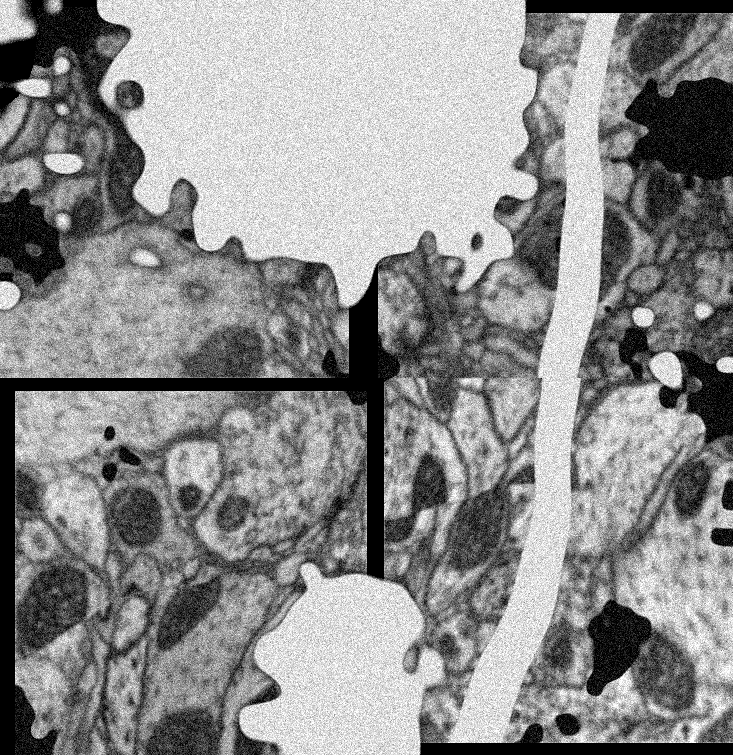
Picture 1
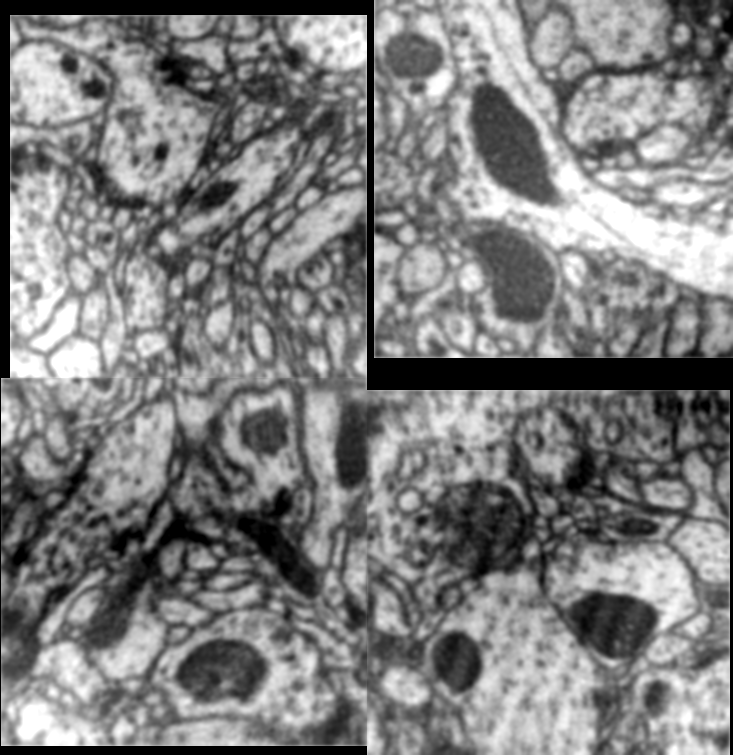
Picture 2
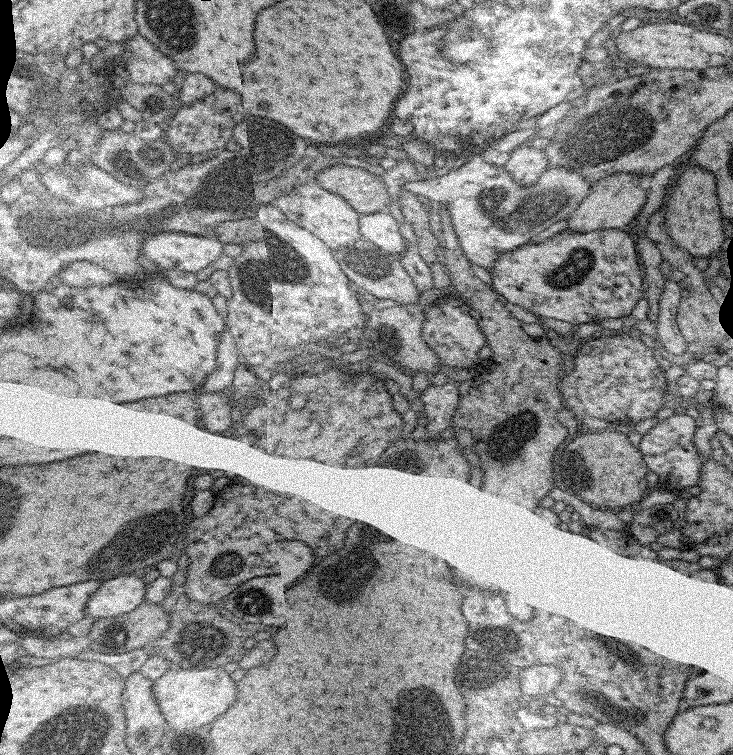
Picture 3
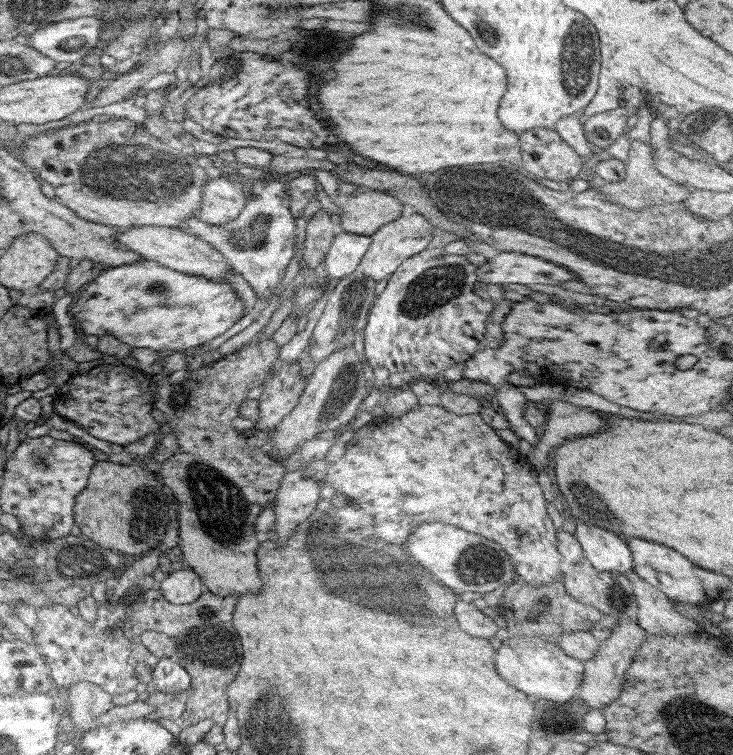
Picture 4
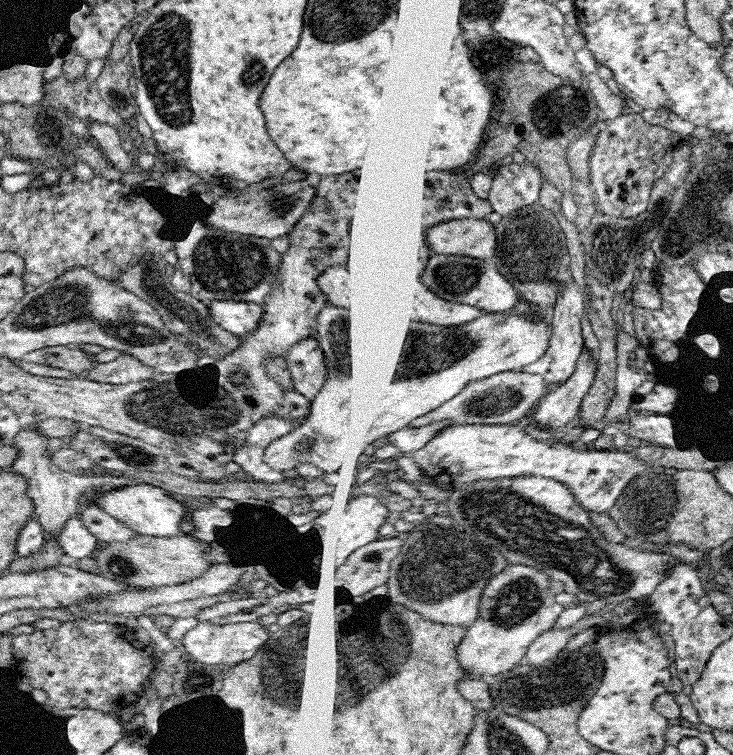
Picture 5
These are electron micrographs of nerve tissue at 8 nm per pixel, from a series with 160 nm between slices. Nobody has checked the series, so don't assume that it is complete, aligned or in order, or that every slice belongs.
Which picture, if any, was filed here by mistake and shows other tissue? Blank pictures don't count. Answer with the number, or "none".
2

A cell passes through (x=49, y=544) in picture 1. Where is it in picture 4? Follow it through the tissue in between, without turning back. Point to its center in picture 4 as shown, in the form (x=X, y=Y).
(x=601, y=675)

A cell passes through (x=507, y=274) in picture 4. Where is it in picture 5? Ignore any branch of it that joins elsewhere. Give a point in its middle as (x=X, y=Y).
(x=242, y=318)

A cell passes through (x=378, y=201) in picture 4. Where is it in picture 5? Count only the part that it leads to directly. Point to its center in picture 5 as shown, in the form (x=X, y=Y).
(x=481, y=238)

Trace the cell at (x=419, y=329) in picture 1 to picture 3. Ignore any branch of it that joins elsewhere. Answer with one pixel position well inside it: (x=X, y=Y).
(x=455, y=335)

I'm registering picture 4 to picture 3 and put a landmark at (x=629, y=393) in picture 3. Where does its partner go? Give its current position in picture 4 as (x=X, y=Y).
(x=92, y=417)

